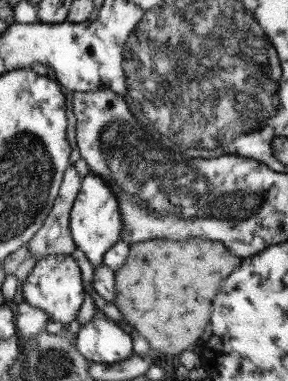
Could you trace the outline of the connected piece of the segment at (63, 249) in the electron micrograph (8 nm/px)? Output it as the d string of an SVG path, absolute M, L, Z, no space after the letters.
M75 165L67 169L55 207L48 214L39 234L29 243L31 254L39 261L51 255L72 255L76 243L71 231L71 212L78 200L83 179Z

